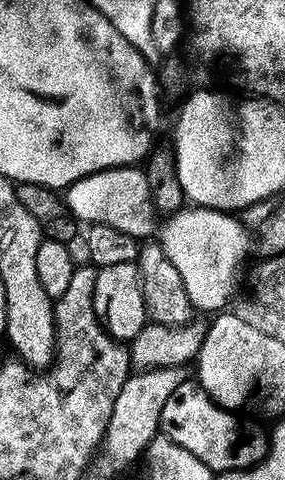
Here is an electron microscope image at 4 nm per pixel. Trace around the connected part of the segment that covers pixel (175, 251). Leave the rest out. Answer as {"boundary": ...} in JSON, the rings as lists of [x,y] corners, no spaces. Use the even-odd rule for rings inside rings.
{"boundary":[[[185,206],[173,215],[166,215],[163,221],[160,246],[167,258],[175,262],[175,270],[179,270],[183,286],[187,286],[187,298],[191,298],[194,309],[202,308],[208,314],[224,309],[221,307],[237,292],[237,279],[249,256],[250,229],[228,211],[200,206]]]}

